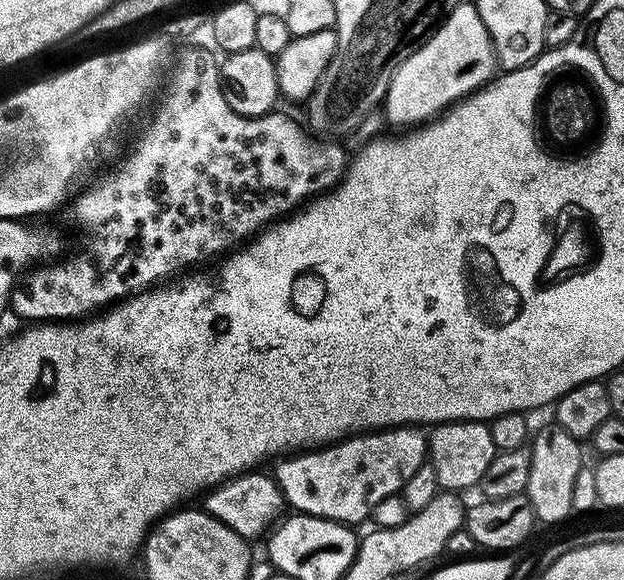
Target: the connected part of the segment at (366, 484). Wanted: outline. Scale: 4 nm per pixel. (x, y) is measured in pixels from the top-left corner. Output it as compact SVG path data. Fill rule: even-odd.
M392 427L389 431L373 431L366 435L357 435L344 439L342 443L330 447L296 453L284 458L273 478L279 482L284 497L296 512L328 519L334 523L356 525L372 518L381 505L389 497L400 494L403 487L417 474L429 459L429 435L426 430L417 427Z

